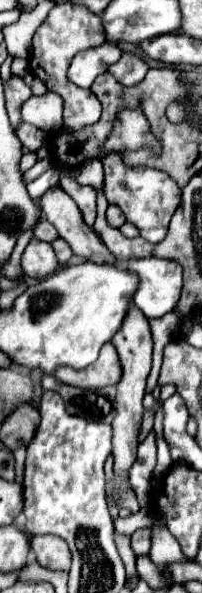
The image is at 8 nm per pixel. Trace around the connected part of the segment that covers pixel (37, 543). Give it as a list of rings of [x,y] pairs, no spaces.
[[[39,535],[31,537],[31,549],[37,555],[39,565],[55,571],[69,571],[71,553],[63,539],[55,535]]]

